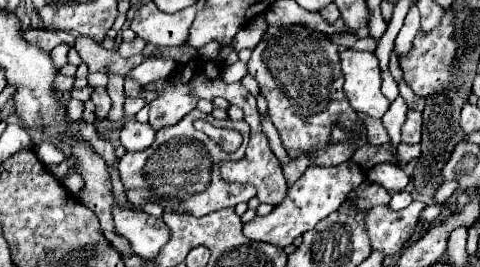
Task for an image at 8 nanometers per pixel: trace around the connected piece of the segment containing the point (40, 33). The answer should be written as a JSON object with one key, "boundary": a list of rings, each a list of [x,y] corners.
{"boundary":[[[28,29],[26,35],[24,35],[30,43],[46,49],[46,51],[52,51],[56,45],[60,43],[68,43],[70,47],[74,45],[74,33],[68,33],[68,31],[56,31],[56,29]]]}

